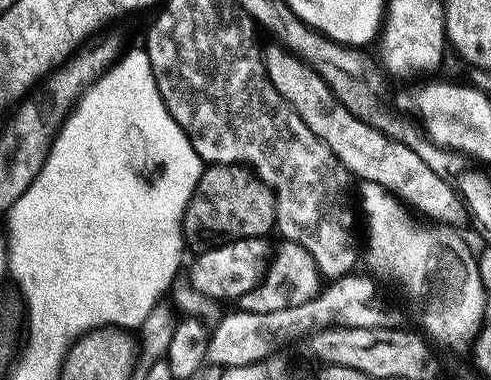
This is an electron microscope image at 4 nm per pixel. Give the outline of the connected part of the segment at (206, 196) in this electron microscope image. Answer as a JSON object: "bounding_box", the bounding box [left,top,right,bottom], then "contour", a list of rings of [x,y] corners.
{"bounding_box":[183,164,276,244],"contour":[[[209,164],[202,169],[199,184],[195,184],[195,192],[185,209],[183,234],[186,239],[197,242],[202,238],[205,244],[234,242],[240,238],[263,238],[276,227],[276,193],[273,187],[265,183],[245,164],[223,166]]]}

